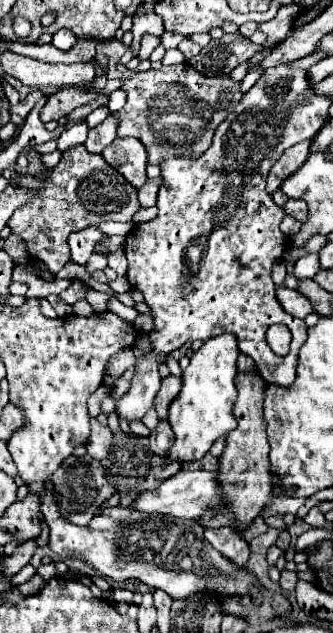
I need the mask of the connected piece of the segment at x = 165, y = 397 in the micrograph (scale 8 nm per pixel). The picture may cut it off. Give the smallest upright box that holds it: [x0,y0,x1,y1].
[156,376,182,420]

